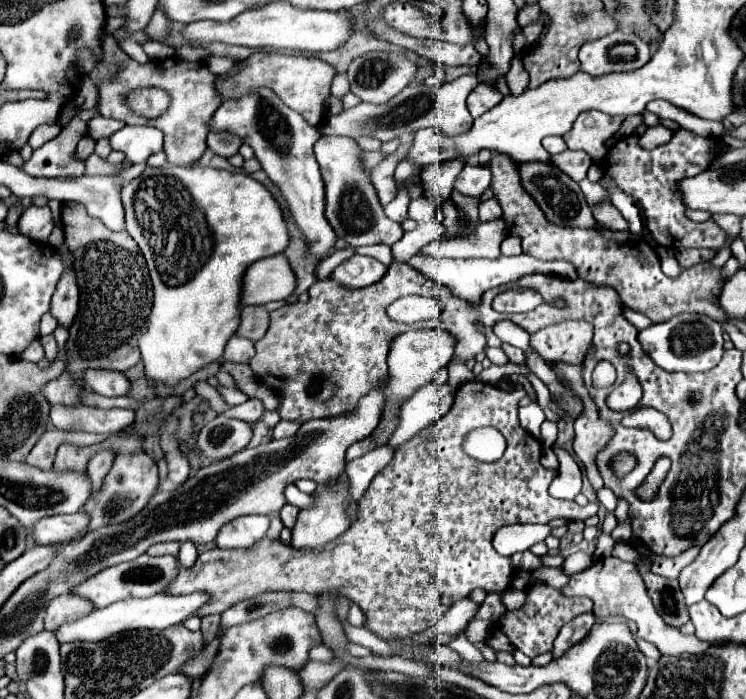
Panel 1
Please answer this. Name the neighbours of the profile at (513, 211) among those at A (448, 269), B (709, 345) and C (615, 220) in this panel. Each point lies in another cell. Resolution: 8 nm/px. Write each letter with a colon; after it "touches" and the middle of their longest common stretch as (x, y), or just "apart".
A: touches (553, 260)
B: touches (690, 314)
C: touches (617, 230)

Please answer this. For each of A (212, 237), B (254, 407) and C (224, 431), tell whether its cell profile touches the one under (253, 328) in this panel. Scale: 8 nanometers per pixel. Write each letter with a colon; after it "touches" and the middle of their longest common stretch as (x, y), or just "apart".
A: touches (239, 319)
B: apart
C: apart

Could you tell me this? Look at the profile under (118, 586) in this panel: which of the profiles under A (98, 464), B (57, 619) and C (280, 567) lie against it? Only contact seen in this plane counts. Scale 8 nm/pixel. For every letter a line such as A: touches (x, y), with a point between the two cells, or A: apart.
A: apart
B: touches (84, 598)
C: touches (172, 580)

